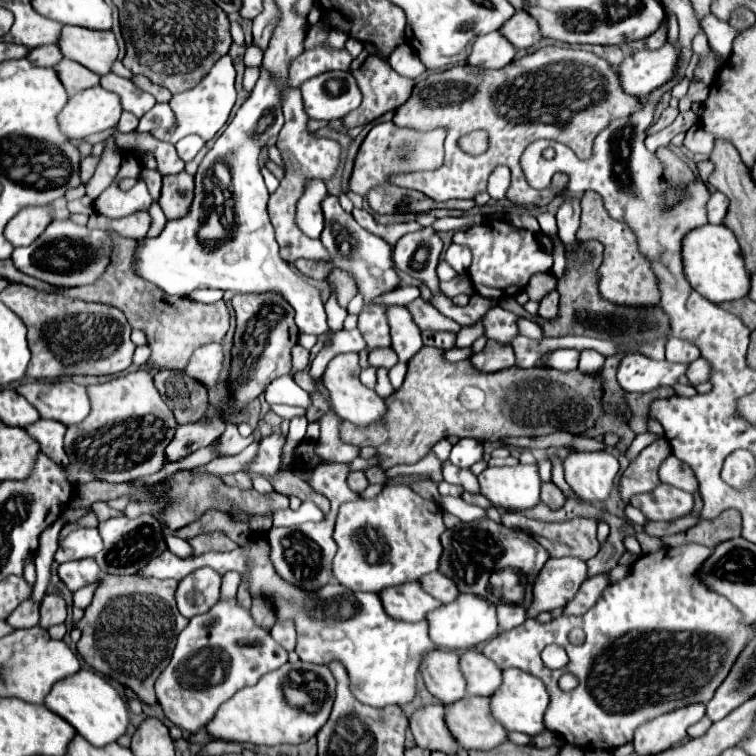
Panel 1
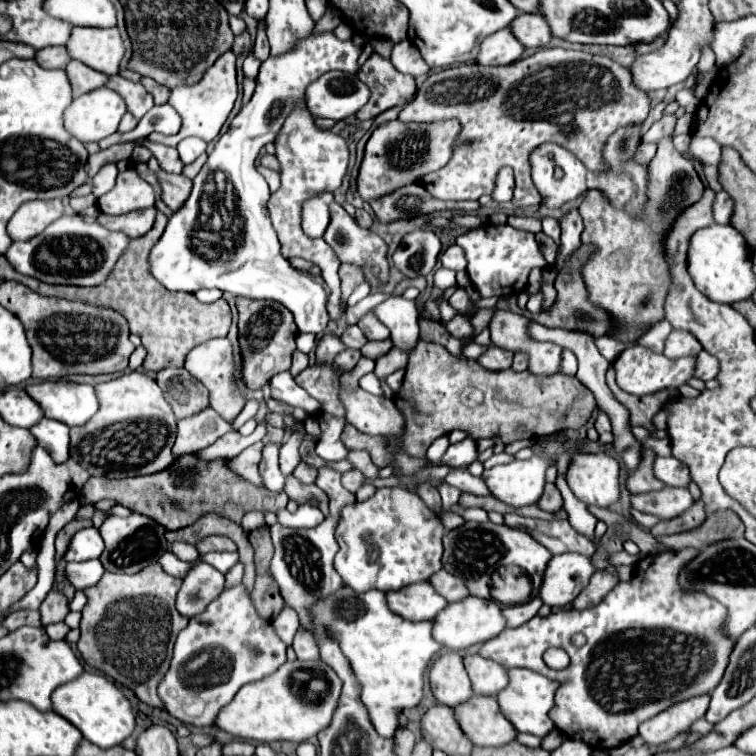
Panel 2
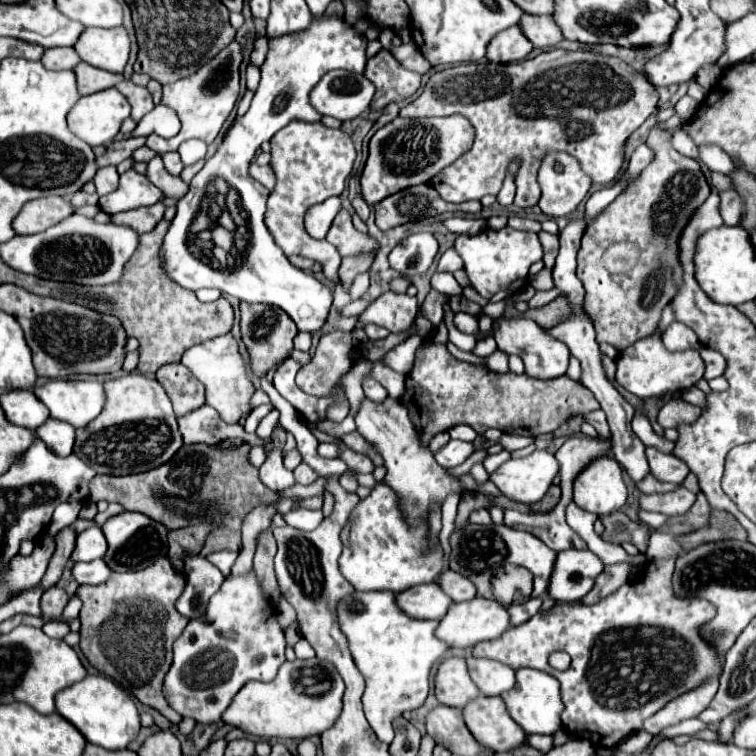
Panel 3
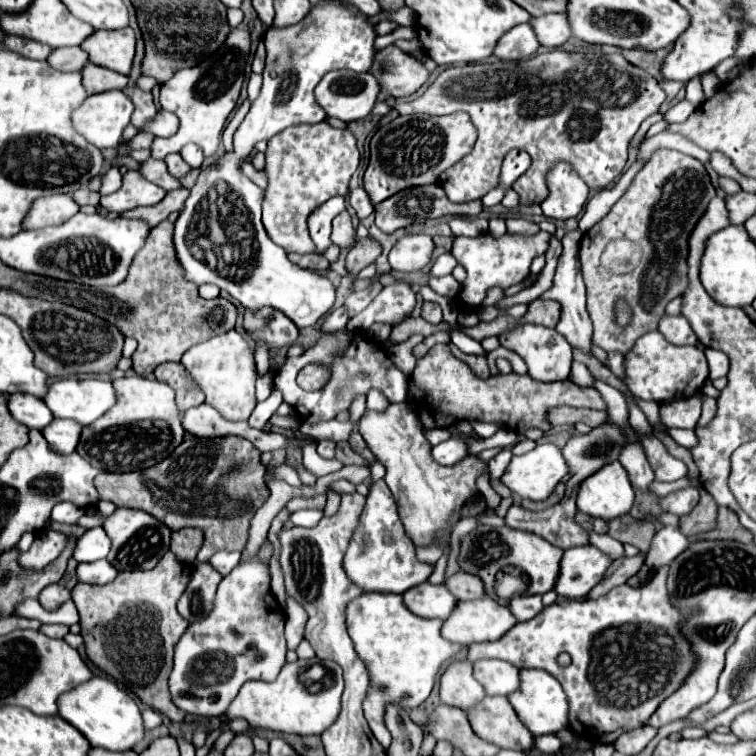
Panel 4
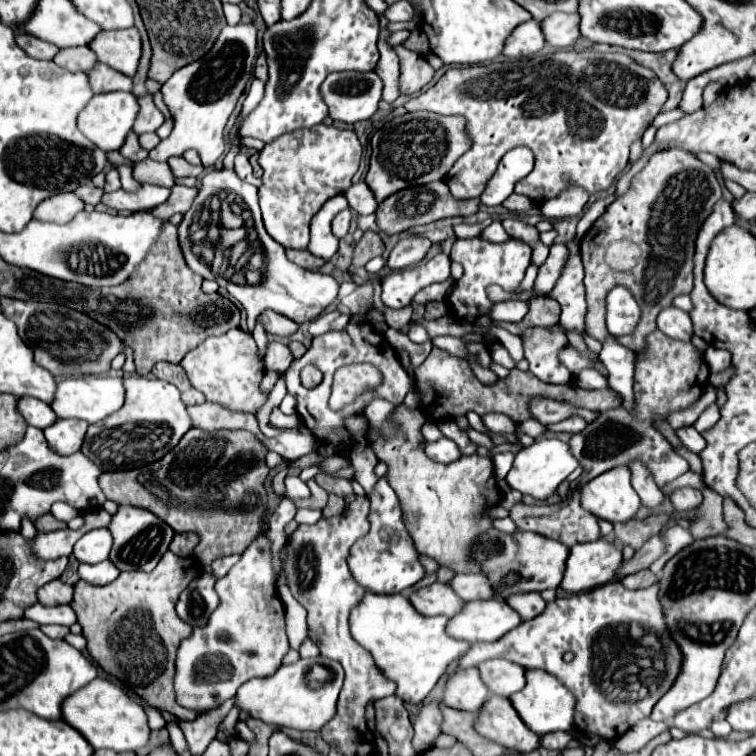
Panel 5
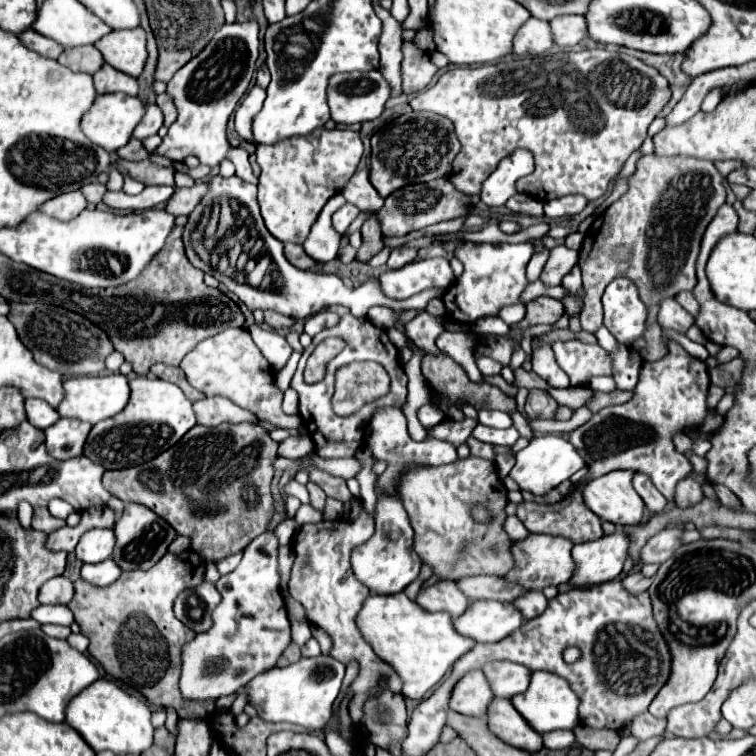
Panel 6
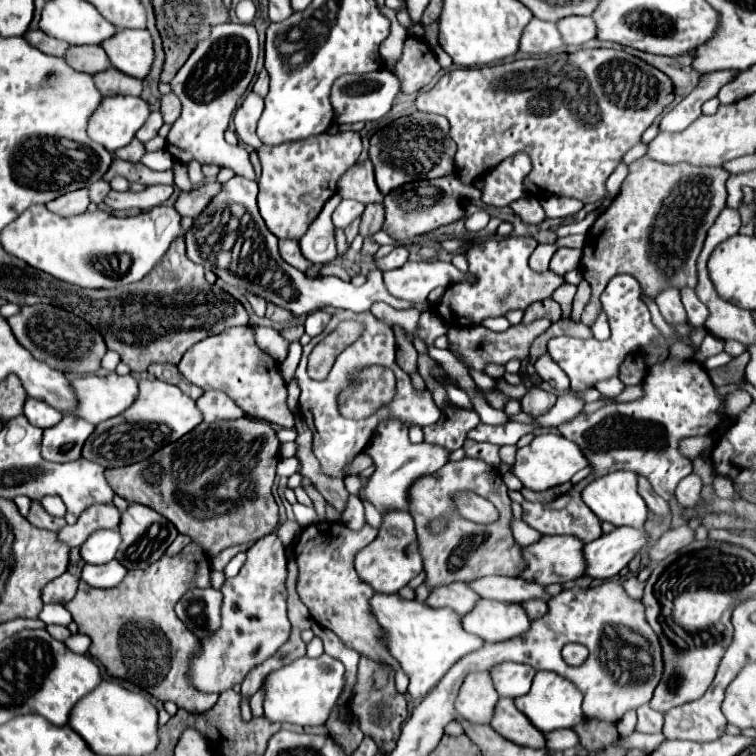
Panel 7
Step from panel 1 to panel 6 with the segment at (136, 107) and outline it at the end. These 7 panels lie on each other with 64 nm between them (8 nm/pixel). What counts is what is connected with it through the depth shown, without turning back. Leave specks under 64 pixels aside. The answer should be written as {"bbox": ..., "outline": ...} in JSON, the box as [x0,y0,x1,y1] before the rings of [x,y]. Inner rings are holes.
{"bbox":[134,104,164,140],"outline":[[[146,104],[144,108],[146,108],[146,114],[134,130],[134,138],[138,138],[138,140],[144,140],[146,136],[156,134],[162,128],[162,122],[164,122],[162,110],[156,104]]]}

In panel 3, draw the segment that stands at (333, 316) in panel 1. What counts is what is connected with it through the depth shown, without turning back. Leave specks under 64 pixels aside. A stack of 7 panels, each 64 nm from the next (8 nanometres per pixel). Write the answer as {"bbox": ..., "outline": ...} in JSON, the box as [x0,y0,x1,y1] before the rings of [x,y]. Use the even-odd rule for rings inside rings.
{"bbox":[266,120,356,284],"outline":[[[292,120],[270,140],[270,144],[272,144],[272,168],[276,172],[276,188],[270,192],[268,198],[266,224],[286,256],[298,254],[322,264],[324,276],[330,282],[338,284],[340,254],[326,240],[314,240],[306,234],[304,212],[312,204],[342,194],[346,178],[352,172],[356,158],[354,144],[342,130],[332,130],[318,122],[310,124],[302,120]]]}

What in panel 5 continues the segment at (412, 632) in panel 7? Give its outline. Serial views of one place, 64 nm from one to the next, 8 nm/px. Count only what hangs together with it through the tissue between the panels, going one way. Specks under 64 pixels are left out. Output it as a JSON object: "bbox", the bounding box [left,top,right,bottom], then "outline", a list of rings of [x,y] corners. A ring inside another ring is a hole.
{"bbox":[350,592,468,704],"outline":[[[366,592],[362,602],[358,606],[354,606],[354,610],[350,612],[350,634],[352,638],[366,650],[372,654],[374,664],[378,670],[382,670],[382,674],[396,682],[396,696],[406,702],[406,704],[420,704],[430,690],[436,686],[438,680],[446,672],[448,664],[454,662],[456,658],[460,658],[462,654],[466,654],[468,650],[468,642],[462,640],[454,640],[446,634],[446,616],[422,616],[414,610],[414,606],[410,606],[410,602],[406,600],[404,594],[374,594],[374,592]]]}

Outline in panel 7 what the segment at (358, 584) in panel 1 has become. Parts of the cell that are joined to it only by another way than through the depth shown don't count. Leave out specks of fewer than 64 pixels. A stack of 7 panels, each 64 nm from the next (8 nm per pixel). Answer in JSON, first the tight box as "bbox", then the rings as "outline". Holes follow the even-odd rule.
{"bbox":[354,510,422,594],"outline":[[[390,510],[382,516],[382,524],[378,528],[378,536],[358,550],[354,558],[354,568],[358,576],[374,588],[374,592],[384,594],[396,594],[400,588],[404,588],[414,576],[422,572],[422,556],[416,548],[416,532],[414,532],[414,520],[404,510]]]}

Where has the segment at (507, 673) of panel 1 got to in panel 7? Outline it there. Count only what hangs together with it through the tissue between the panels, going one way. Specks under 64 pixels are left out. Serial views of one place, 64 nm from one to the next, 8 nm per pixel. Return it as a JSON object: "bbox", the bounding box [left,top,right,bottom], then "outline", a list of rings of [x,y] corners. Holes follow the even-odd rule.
{"bbox":[514,672,584,732],"outline":[[[536,672],[530,692],[526,696],[516,698],[514,702],[516,702],[518,710],[522,710],[522,714],[526,718],[530,718],[530,722],[540,732],[552,732],[558,728],[572,728],[584,720],[582,694],[576,690],[576,686],[568,678],[562,678],[556,672]]]}

